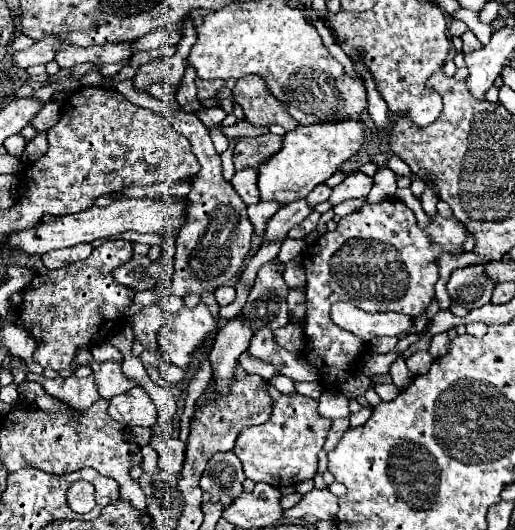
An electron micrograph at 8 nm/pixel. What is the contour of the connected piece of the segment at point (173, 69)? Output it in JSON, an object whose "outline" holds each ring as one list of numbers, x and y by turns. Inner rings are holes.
{"outline":[[177,44,176,53,172,57,155,59,138,68,132,78,134,88,138,92,147,92,150,96,175,105,176,87,180,83,186,67,190,46]]}

